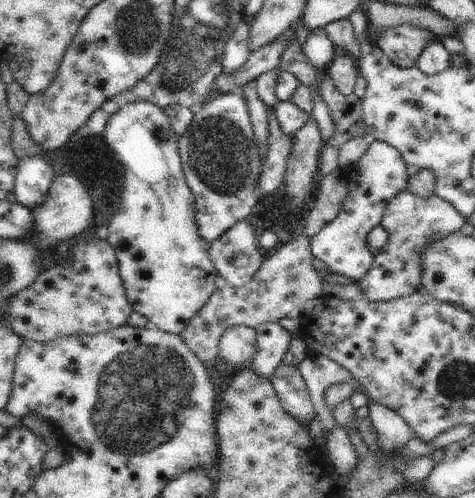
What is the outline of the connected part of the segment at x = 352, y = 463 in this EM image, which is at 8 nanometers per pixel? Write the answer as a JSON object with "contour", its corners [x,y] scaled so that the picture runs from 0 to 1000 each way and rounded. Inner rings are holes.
{"contour":[[[705,855],[682,886],[691,902],[691,926],[703,936],[707,954],[724,958],[741,952],[754,936],[754,912],[728,861]]]}

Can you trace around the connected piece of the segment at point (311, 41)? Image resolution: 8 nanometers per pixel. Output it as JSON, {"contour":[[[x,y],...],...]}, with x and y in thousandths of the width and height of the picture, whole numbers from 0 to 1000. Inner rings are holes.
{"contour":[[[682,54],[653,62],[636,100],[655,145],[688,137],[693,129],[699,129],[705,110],[714,106]]]}

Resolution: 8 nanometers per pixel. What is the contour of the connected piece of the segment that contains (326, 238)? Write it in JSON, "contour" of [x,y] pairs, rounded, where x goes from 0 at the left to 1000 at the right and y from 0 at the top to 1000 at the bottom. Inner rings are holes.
{"contour":[[[785,279],[762,317],[735,335],[741,343],[728,353],[733,394],[720,410],[720,422],[695,450],[686,450],[665,474],[653,478],[653,502],[661,518],[678,522],[699,546],[733,554],[754,568],[771,554],[785,526],[787,510],[775,494],[775,470],[802,450],[819,402],[857,380],[861,353],[842,305],[813,285]]]}

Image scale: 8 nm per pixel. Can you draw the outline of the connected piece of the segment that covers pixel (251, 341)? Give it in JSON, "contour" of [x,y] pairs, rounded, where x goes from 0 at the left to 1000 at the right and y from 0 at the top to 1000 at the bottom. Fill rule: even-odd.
{"contour":[[[514,653],[476,659],[459,691],[459,721],[472,719],[480,731],[497,739],[497,745],[526,735],[535,711],[543,707],[539,679],[537,659]]]}

